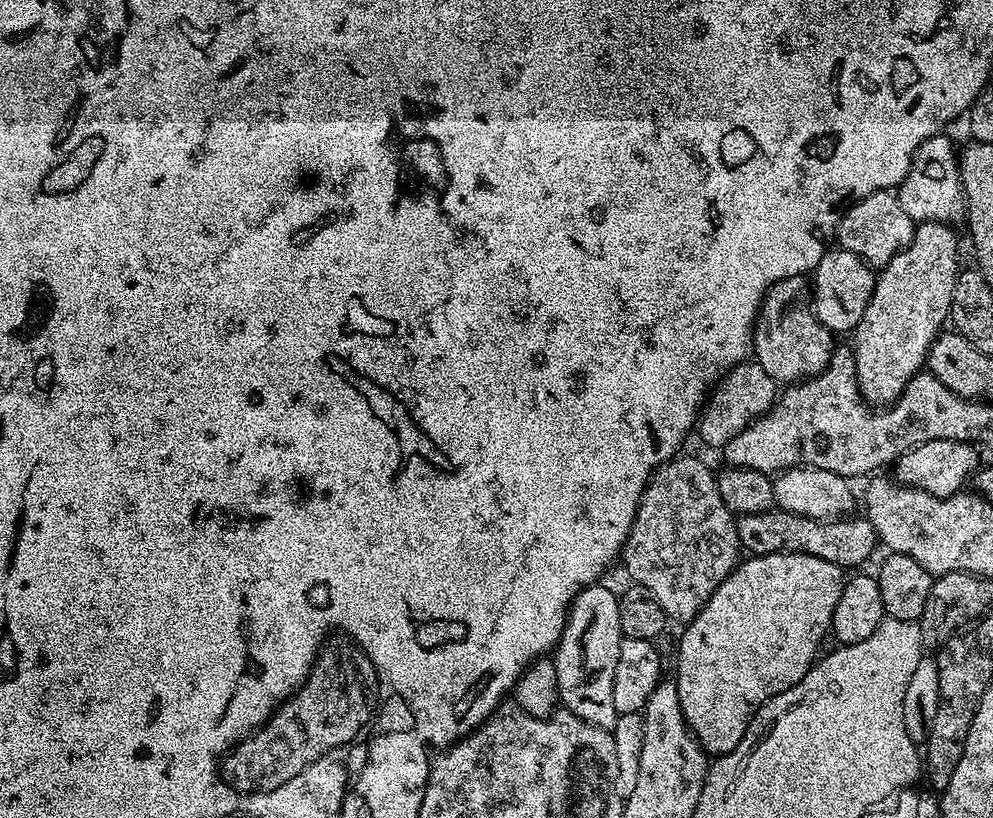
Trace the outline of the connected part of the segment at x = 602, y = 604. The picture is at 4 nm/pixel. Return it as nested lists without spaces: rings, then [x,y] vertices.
[[[592,582],[572,599],[568,617],[554,649],[560,704],[590,726],[612,729],[616,724],[614,706],[614,666],[618,666],[620,649],[618,596],[604,585]]]

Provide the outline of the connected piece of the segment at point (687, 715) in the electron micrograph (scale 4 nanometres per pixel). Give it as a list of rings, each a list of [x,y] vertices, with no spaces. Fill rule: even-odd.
[[[810,554],[749,555],[741,559],[726,582],[714,590],[700,613],[687,621],[680,649],[674,656],[674,683],[688,729],[705,752],[723,754],[734,750],[734,746],[742,742],[752,715],[770,698],[790,690],[790,686],[809,672],[818,659],[822,636],[831,629],[834,606],[838,606],[845,579],[845,573],[834,562]]]

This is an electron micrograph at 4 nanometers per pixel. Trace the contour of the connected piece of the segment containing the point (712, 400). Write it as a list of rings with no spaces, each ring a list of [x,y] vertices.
[[[736,364],[720,377],[714,391],[705,399],[704,407],[700,410],[698,433],[700,432],[701,442],[716,450],[723,449],[724,444],[734,438],[734,434],[740,434],[742,430],[746,430],[746,426],[750,426],[750,422],[767,414],[776,403],[777,395],[776,381],[770,378],[770,374],[766,374],[766,370],[762,370],[760,364]]]

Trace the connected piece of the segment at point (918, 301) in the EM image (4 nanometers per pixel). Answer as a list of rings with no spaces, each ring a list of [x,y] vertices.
[[[926,220],[916,224],[916,233],[912,236],[912,240],[898,254],[894,254],[894,258],[890,258],[890,262],[885,268],[879,269],[876,285],[874,286],[874,294],[870,298],[870,302],[866,306],[866,310],[862,310],[862,318],[858,322],[858,326],[851,333],[850,347],[854,354],[854,366],[856,367],[856,381],[860,387],[860,393],[864,395],[864,400],[869,406],[887,406],[900,397],[902,390],[911,380],[925,367],[925,360],[931,344],[936,340],[936,336],[942,331],[942,326],[947,325],[950,320],[952,310],[952,291],[956,285],[958,275],[958,267],[956,268],[956,232],[957,229],[951,224],[940,224],[937,220]]]

